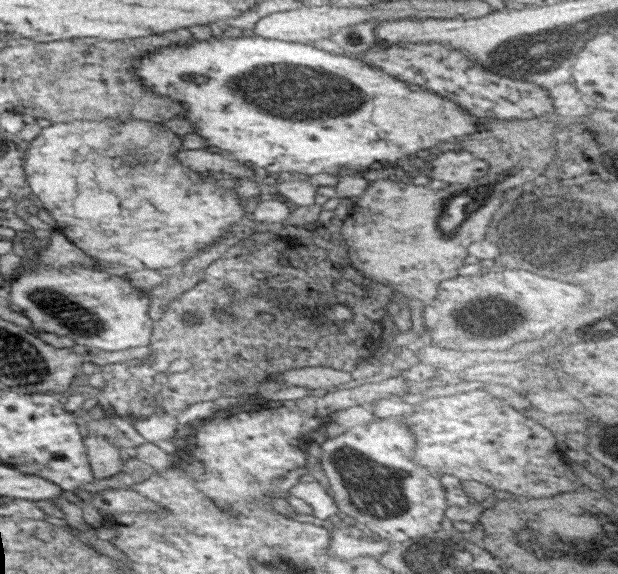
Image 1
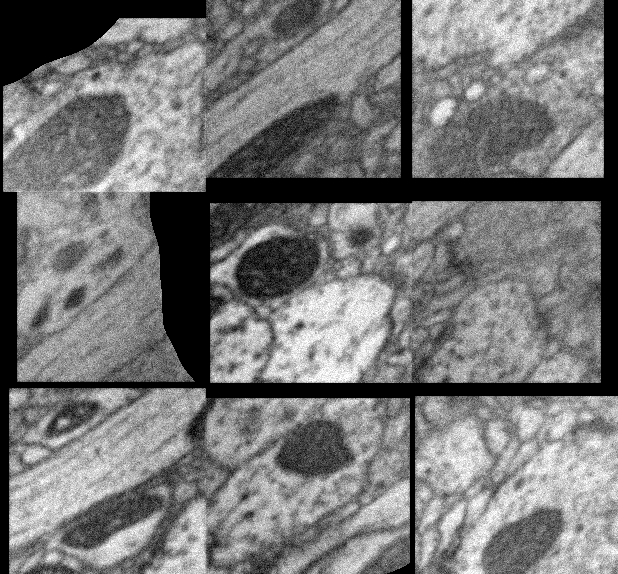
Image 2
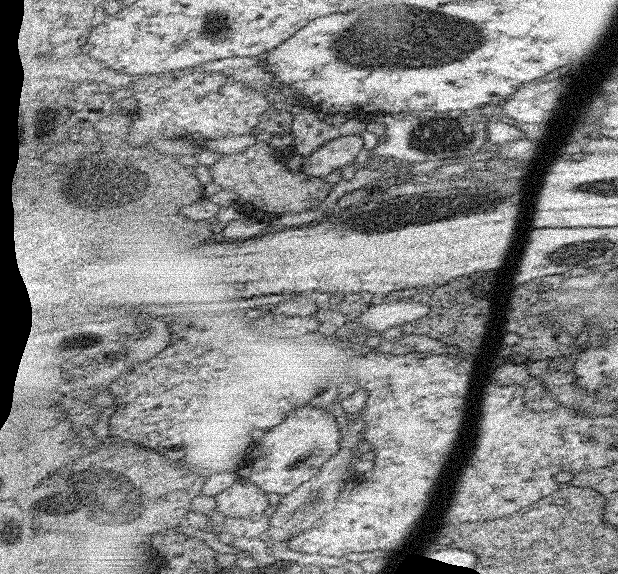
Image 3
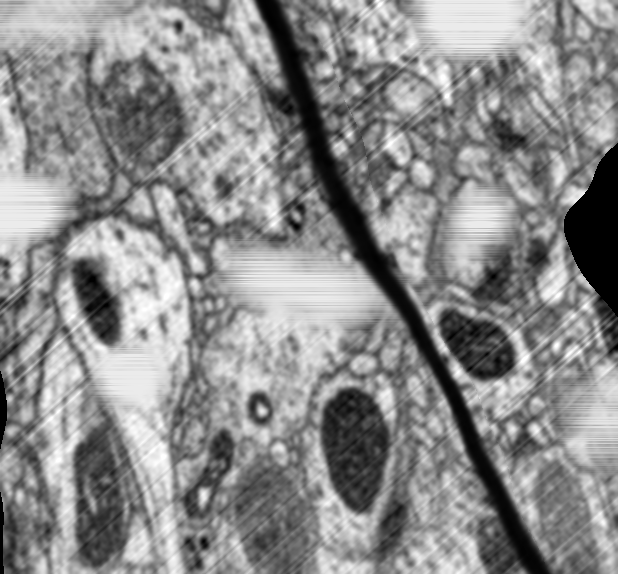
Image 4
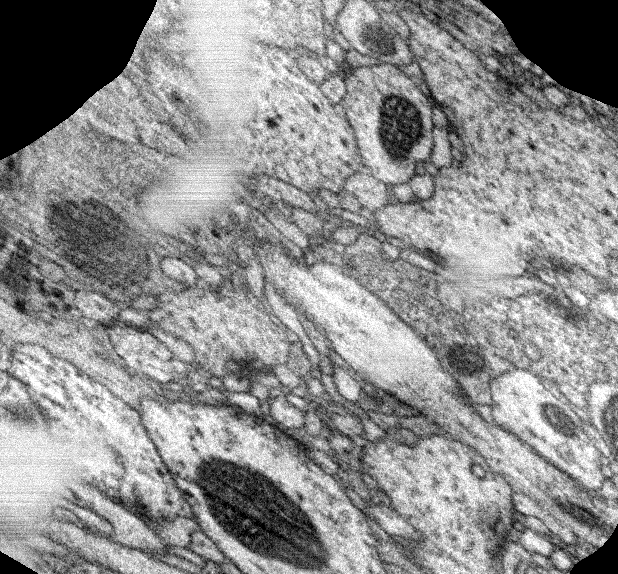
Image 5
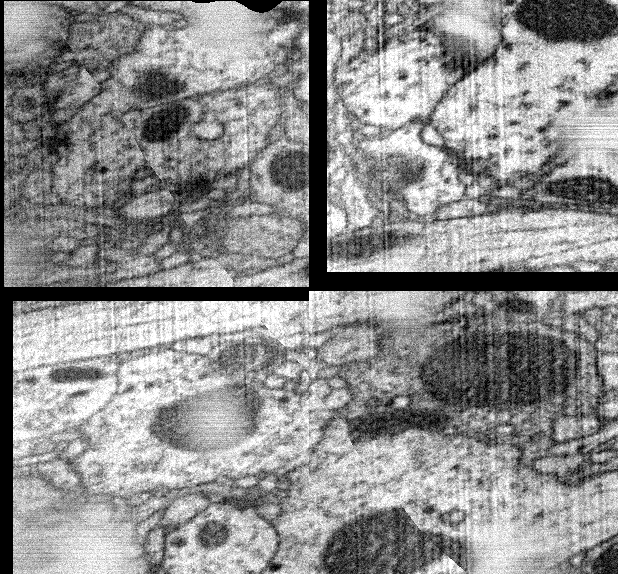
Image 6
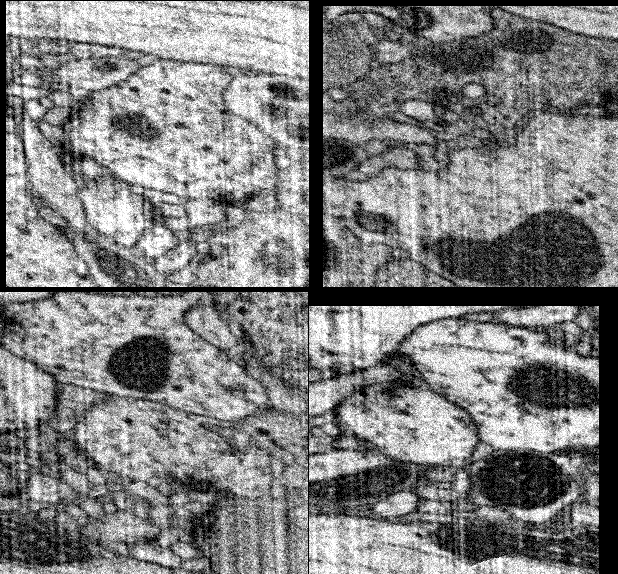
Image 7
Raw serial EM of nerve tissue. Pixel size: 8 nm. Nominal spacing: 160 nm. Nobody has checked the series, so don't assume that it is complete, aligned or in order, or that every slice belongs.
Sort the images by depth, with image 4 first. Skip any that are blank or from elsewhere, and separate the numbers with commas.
4, 1, 5, 3, 7, 2, 6

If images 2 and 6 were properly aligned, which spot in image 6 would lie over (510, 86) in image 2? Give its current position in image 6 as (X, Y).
(452, 398)

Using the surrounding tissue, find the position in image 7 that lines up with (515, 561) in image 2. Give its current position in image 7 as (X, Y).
(118, 115)

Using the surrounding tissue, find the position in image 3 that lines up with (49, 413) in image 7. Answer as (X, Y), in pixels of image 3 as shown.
(307, 76)

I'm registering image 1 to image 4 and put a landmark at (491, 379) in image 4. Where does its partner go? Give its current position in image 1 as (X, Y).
(402, 483)

